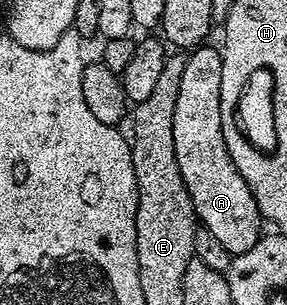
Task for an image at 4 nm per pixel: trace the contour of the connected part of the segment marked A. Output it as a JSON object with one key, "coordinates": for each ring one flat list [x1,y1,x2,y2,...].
{"coordinates":[[200,46,187,56,184,74,173,110,173,141,177,150,177,166,185,178,196,221,225,246,232,256,249,250,260,238,265,221,253,198,253,190,241,178,229,150,225,146,221,126,221,62,223,53,218,47]]}

